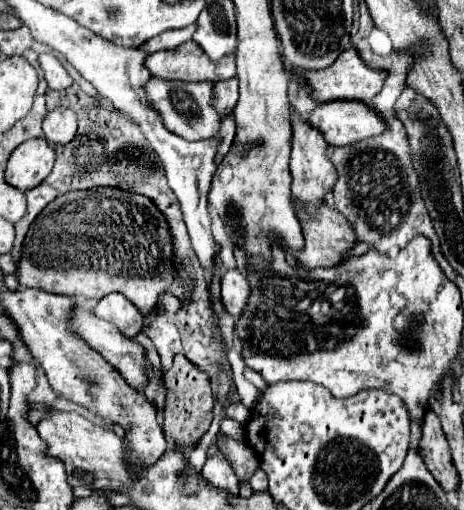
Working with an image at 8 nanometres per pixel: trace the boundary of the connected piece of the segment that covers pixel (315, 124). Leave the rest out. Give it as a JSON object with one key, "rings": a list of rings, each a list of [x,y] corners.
{"rings":[[[332,100],[332,102],[318,104],[310,114],[304,116],[304,120],[308,120],[308,124],[312,128],[322,132],[328,146],[356,144],[358,140],[364,140],[364,136],[374,136],[374,134],[386,130],[380,116],[370,112],[362,102],[354,102],[354,100]]]}

